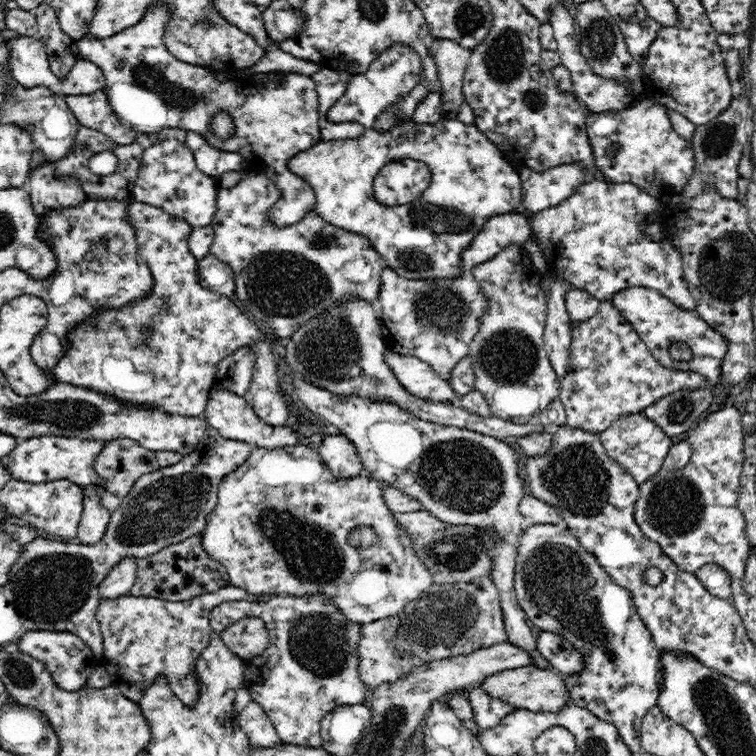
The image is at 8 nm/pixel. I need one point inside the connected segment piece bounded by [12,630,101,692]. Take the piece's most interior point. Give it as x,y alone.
68,660

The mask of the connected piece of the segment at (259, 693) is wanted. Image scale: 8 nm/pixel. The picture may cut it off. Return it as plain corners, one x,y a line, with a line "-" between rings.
271,595
264,601
237,600
220,603
209,616
213,632
225,631
242,616
260,616
266,621
270,647
252,661
245,662
244,688
252,697
252,705
262,709
275,726
284,744
318,748
322,744
321,721
338,706
365,704
366,685
359,679
359,637
361,626
352,623
327,598
298,598
290,595

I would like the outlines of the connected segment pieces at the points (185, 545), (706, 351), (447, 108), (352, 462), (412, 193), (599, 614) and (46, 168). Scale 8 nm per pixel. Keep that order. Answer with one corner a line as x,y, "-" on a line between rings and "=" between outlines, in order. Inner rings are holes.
201,533
169,544
150,556
136,558
136,566
136,580
130,592
132,596
164,597
170,601
190,600
191,597
216,592
230,585
226,568
212,560
202,548
=
630,287
618,291
615,298
616,307
625,315
625,319
633,325
638,336
645,341
653,357
662,365
679,371
692,371
706,378
707,386
712,388
720,386
724,382
722,364
728,354
728,337
718,332
712,325
706,324
702,317
698,317
694,311
689,311
674,305
666,299
660,291
651,288
-
674,342
683,342
692,351
692,358
688,362
678,362
670,356
670,346
=
435,38
430,46
430,54
436,63
440,82
441,118
474,124
474,111
463,92
463,80
470,62
471,49
464,48
457,41
=
342,433
327,435
317,449
334,477
345,480
364,473
358,451
=
407,157
383,165
373,181
374,197
385,206
409,204
429,188
430,182
429,166
=
534,524
525,530
517,546
516,578
514,588
525,609
526,616
542,632
564,636
576,649
585,654
589,668
577,675
566,675
572,702
586,708
604,721
614,725
634,753
642,752
641,726
646,712
658,705
658,679
660,651
647,630
646,624
636,614
627,588
613,583
611,576
588,551
583,550
578,539
563,524
=
50,162
30,171
26,190
31,197
34,211
42,219
42,223
48,212
82,207
89,202
78,178
59,178

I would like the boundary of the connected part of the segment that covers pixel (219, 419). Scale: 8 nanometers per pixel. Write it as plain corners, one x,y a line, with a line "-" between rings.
225,387
211,388
203,417
210,427
217,429
220,436
225,437
227,440
246,442
253,448
272,450
298,445
299,438
296,436
296,429
290,425
272,426
264,422
244,397
238,396
237,393

